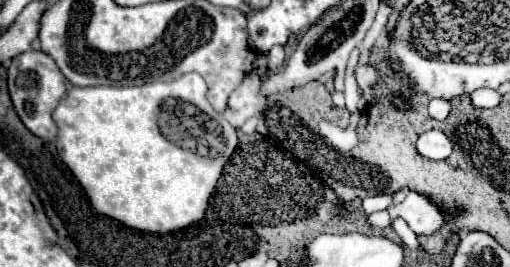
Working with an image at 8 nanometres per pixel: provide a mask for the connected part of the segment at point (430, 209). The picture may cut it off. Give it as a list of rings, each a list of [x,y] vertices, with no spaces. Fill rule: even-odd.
[[[410,190],[406,200],[408,200],[406,204],[402,202],[398,206],[392,206],[390,216],[392,218],[402,216],[416,234],[424,234],[424,236],[440,232],[444,224],[464,214],[462,210],[444,210],[430,196],[420,194],[416,190]]]

